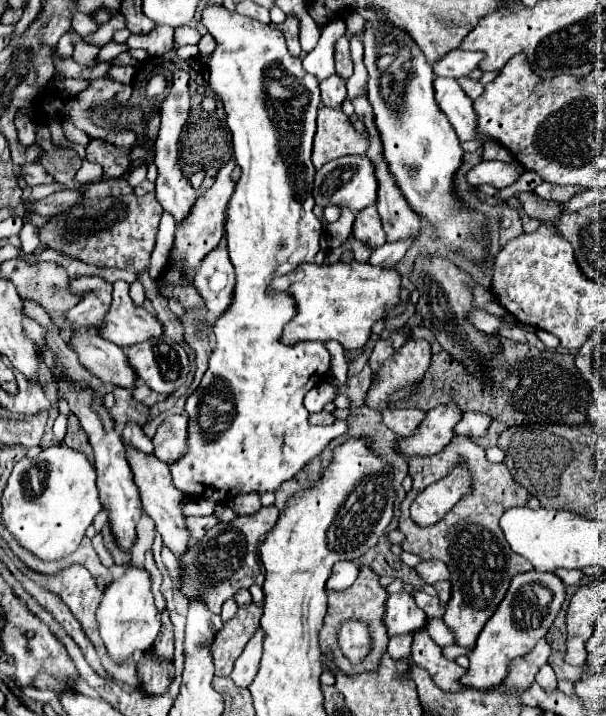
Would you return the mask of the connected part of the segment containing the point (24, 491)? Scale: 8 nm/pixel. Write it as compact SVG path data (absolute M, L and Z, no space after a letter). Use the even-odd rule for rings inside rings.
M48 447L36 459L20 459L4 487L2 493L2 523L12 533L12 537L42 561L56 561L72 555L80 545L84 531L92 525L94 517L100 513L102 505L98 499L96 471L88 463L86 455L70 447Z

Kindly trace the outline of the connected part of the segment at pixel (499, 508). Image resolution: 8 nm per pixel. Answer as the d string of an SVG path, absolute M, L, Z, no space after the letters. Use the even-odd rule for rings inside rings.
M454 437L448 443L448 447L440 455L434 455L432 459L412 459L410 475L412 475L412 483L414 483L412 491L400 503L398 529L406 537L400 547L406 553L414 553L422 559L440 559L448 565L448 569L452 573L452 577L450 577L452 597L446 603L444 623L454 631L458 645L472 649L476 645L478 633L482 631L486 621L492 617L492 613L496 611L500 601L504 599L512 577L522 571L532 571L532 565L508 547L508 541L504 539L504 533L498 525L502 513L512 507L526 505L526 501L530 499L530 493L514 481L514 477L510 475L510 471L504 463L490 463L486 459L484 449L476 443L472 443L472 439L468 439L468 437ZM462 459L470 467L470 475L474 479L472 481L474 491L470 495L466 495L456 507L452 507L440 523L426 527L426 529L416 527L410 519L408 505L430 483L448 475L450 469L456 463L460 463Z

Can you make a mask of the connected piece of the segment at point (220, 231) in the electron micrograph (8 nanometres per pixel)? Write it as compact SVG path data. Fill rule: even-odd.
M234 161L232 163L226 163L218 177L216 177L216 183L204 193L204 197L200 195L194 203L194 207L190 209L188 217L184 217L184 221L176 227L176 233L174 233L174 245L170 249L170 259L172 263L182 263L182 275L190 275L192 271L196 271L196 267L200 265L200 261L212 251L218 247L220 239L224 237L224 219L226 219L226 205L228 205L228 199L234 191L234 183L230 181L230 173L234 169Z

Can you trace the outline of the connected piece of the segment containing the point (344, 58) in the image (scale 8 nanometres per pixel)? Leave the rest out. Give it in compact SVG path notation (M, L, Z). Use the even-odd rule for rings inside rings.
M342 35L336 41L336 73L342 75L342 79L350 79L354 71L352 57L350 57L350 35Z

